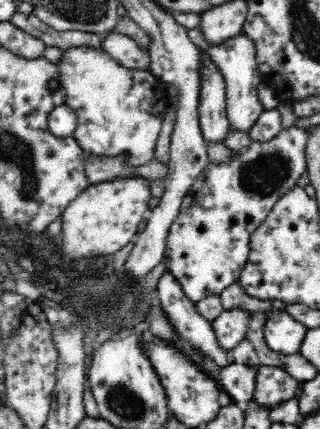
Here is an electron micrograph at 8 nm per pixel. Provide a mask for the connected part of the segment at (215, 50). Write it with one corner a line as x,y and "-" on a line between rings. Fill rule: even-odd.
198,26
188,31
188,37
199,46
207,55
210,55
212,62
223,74
226,85
226,114
233,131
248,133
255,125
259,115
266,109
259,100
258,85
261,84
261,71
257,67
255,57
255,44
247,38
243,32
227,41
221,41
219,45
209,45

